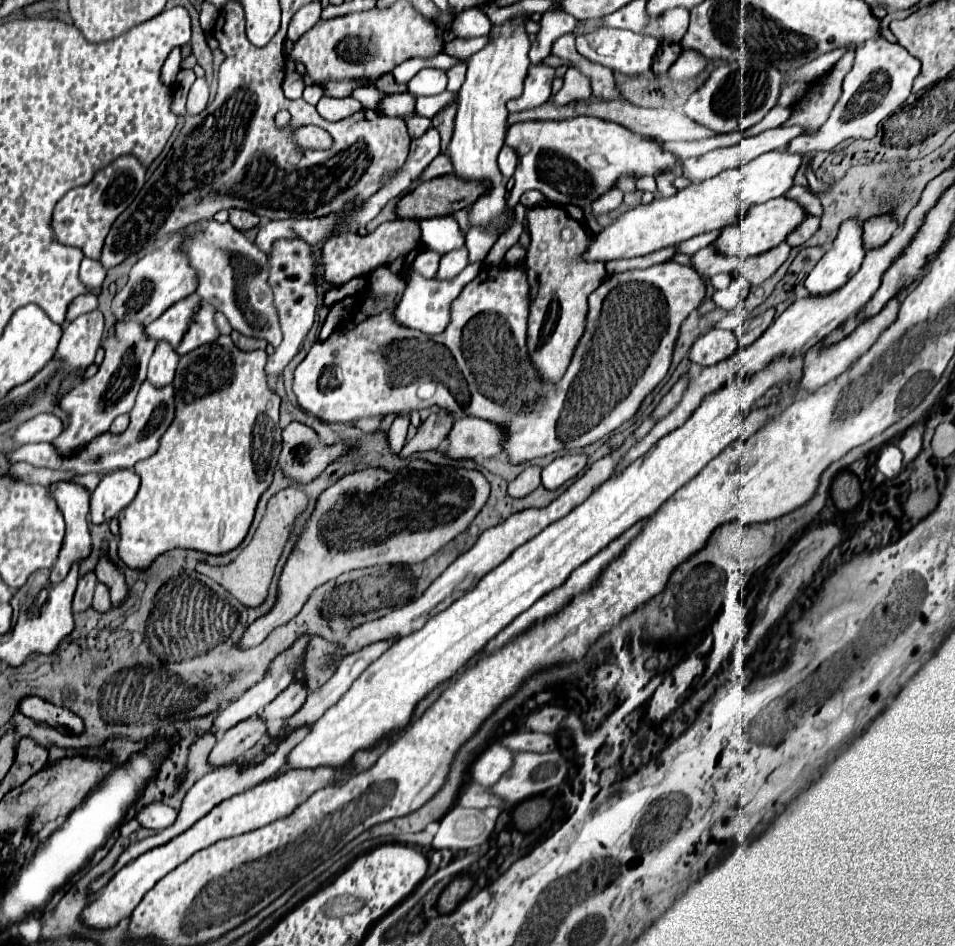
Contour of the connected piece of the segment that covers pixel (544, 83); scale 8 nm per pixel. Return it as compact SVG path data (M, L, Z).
M545 64L531 66L525 78L523 94L515 100L509 100L507 110L523 112L523 110L531 110L545 104L551 96L551 82L553 82L553 68L547 68Z

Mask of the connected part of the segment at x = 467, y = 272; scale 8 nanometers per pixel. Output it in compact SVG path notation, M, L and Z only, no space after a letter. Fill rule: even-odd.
M473 262L473 264L467 264L467 268L455 278L455 280L438 280L435 278L427 279L423 278L421 274L409 270L409 276L407 276L407 290L397 306L397 320L403 324L403 326L409 326L409 328L415 328L415 330L421 330L425 334L439 334L447 328L447 322L449 322L449 304L460 294L463 286L469 284L477 274L479 270L483 268L485 262Z

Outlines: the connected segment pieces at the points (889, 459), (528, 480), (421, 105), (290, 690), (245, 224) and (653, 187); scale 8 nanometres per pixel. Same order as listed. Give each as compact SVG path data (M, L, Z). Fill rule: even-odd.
M885 444L881 448L879 460L877 460L877 468L883 472L885 478L893 478L901 472L903 468L903 454L899 452L899 448L895 444Z
M529 466L513 482L509 482L509 494L515 498L521 498L533 492L537 486L541 486L541 468Z
M445 90L443 94L437 96L417 96L417 114L433 118L439 110L443 110L447 104L453 104L457 100L457 92Z
M293 680L267 708L263 710L263 718L267 722L271 720L287 720L293 716L295 710L303 706L303 700L307 698L307 686L305 680Z
M231 208L229 220L237 230L247 230L247 228L253 228L259 224L259 216L255 216L253 212L241 210L241 208Z
M644 176L638 178L636 181L636 188L643 192L646 191L653 192L655 199L661 197L657 190L657 185L654 177Z

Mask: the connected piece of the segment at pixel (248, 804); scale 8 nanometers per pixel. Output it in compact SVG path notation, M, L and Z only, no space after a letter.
M305 768L305 770L287 770L279 774L277 778L265 780L259 786L235 794L229 800L223 800L217 804L209 814L205 814L201 820L197 820L191 830L175 836L175 840L169 840L169 844L163 844L159 848L153 848L151 852L145 852L143 856L131 860L131 864L125 864L109 882L107 886L93 898L91 906L83 912L83 922L93 928L111 928L119 924L121 918L129 916L135 906L141 902L145 892L157 884L165 874L171 872L171 868L179 866L183 860L187 860L191 854L195 854L201 848L211 846L217 840L239 836L251 830L257 830L261 826L267 826L275 820L281 820L283 816L291 816L291 812L303 804L313 792L325 786L333 786L331 780L335 776L335 768Z

